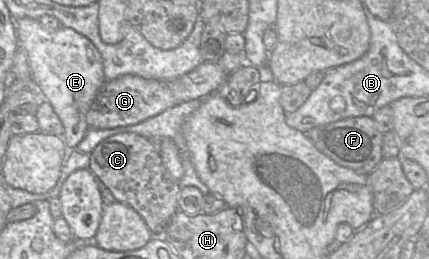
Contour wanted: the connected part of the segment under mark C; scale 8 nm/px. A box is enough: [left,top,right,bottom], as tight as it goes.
[89,132,181,236]

